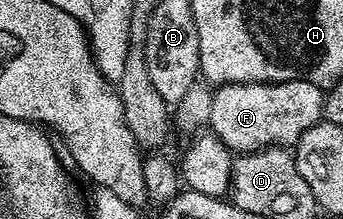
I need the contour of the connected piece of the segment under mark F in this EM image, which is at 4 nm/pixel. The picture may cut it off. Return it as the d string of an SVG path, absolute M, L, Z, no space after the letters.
M299 79L287 83L224 83L214 91L212 117L208 127L234 153L260 151L271 145L293 145L312 125L322 119L323 98L323 88Z

